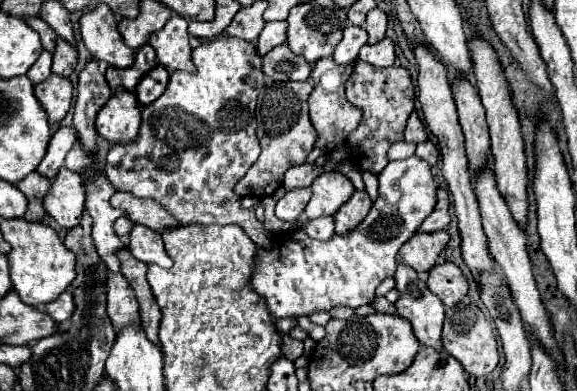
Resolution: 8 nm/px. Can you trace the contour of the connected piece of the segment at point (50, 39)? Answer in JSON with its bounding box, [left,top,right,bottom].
[25,17,57,53]

